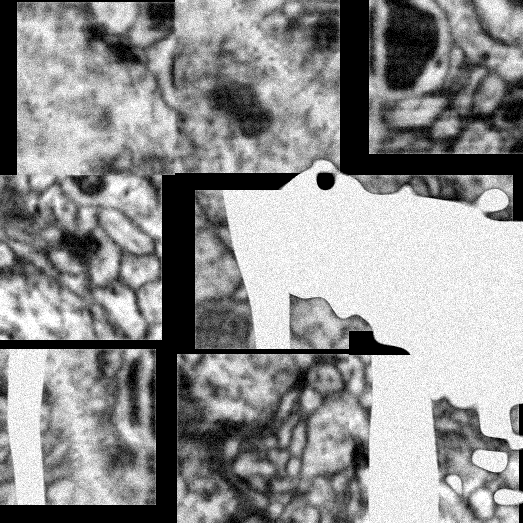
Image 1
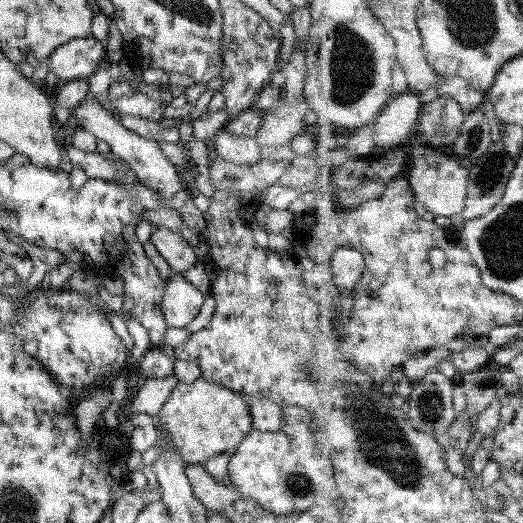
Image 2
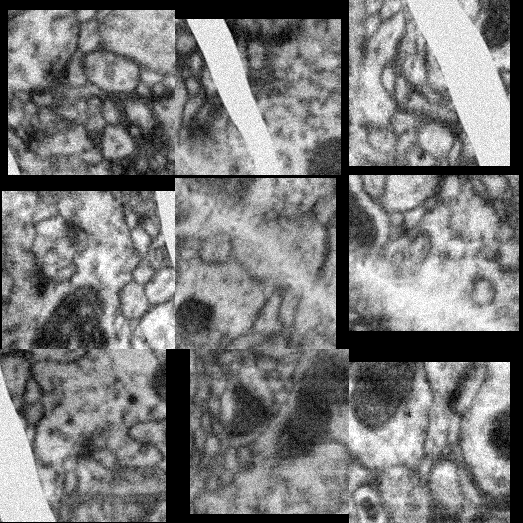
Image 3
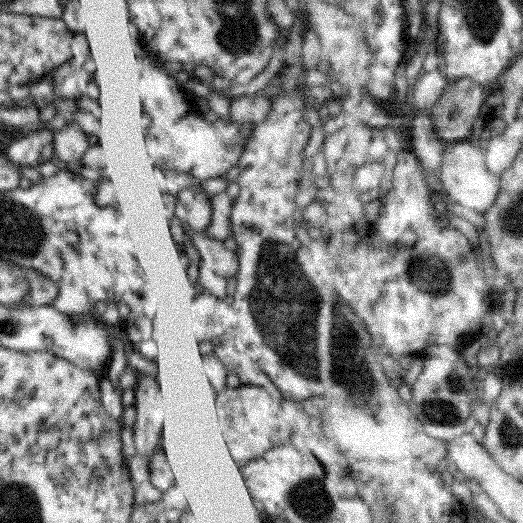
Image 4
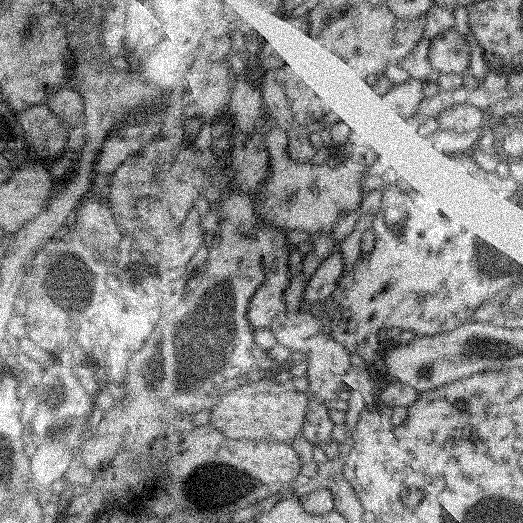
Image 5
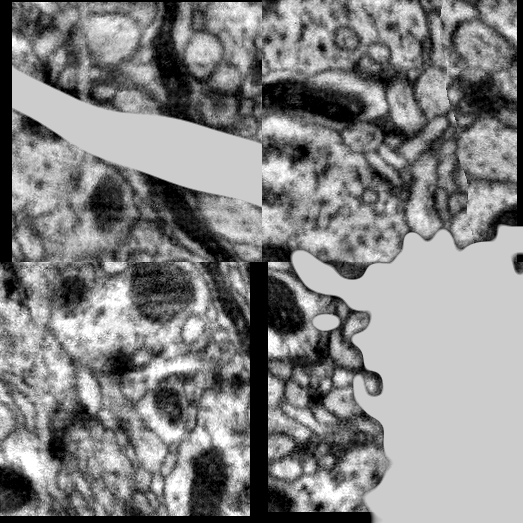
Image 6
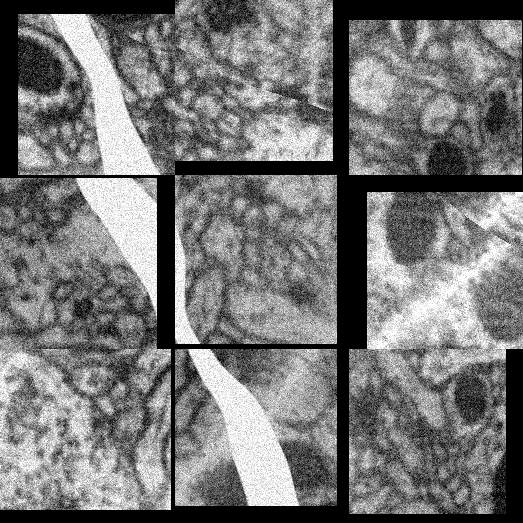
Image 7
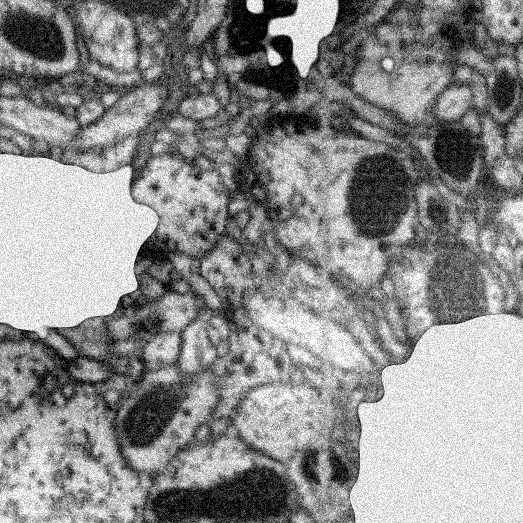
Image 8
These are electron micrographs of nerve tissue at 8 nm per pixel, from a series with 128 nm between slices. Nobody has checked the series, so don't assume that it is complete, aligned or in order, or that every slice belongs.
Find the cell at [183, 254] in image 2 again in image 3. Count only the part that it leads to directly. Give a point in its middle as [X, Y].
[164, 283]

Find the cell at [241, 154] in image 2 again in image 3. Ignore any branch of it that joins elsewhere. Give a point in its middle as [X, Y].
[435, 138]

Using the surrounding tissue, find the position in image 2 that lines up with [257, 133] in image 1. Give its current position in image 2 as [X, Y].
[404, 475]

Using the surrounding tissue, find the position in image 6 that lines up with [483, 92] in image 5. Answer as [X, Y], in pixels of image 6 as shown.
[322, 380]

